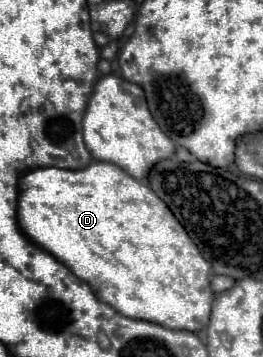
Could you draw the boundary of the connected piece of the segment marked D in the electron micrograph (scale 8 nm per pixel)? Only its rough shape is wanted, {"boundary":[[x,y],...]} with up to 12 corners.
{"boundary":[[113,163],[19,181],[23,233],[131,319],[197,333],[213,269]]}

